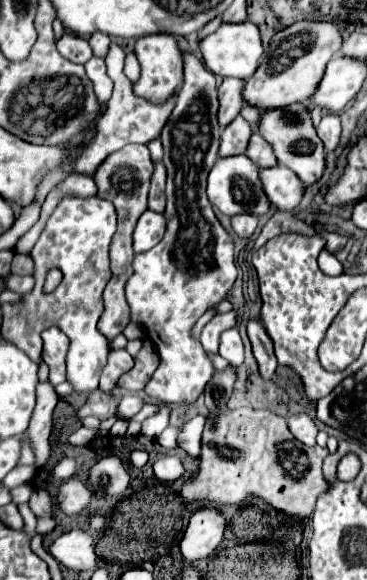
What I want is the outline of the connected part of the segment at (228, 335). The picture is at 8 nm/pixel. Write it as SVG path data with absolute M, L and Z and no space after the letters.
M237 328L225 330L221 334L221 344L219 344L219 354L231 364L231 366L241 366L243 364L243 340L239 336Z

